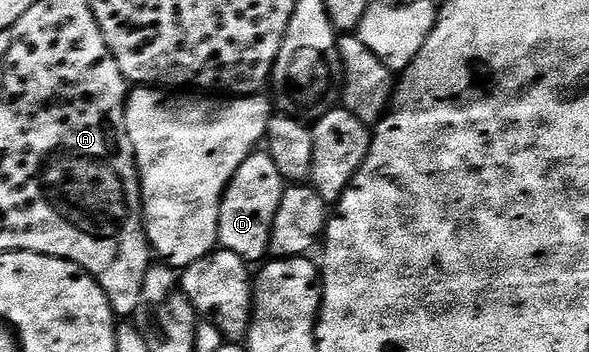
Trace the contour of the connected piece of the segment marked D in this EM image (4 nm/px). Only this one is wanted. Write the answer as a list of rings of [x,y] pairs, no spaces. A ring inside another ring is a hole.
[[[250,154],[248,160],[244,160],[240,168],[236,168],[236,176],[232,176],[222,197],[218,221],[218,246],[228,252],[236,252],[236,256],[240,256],[247,264],[255,264],[254,262],[258,261],[261,263],[270,254],[272,224],[276,220],[276,208],[280,208],[280,200],[287,185],[270,154]]]

